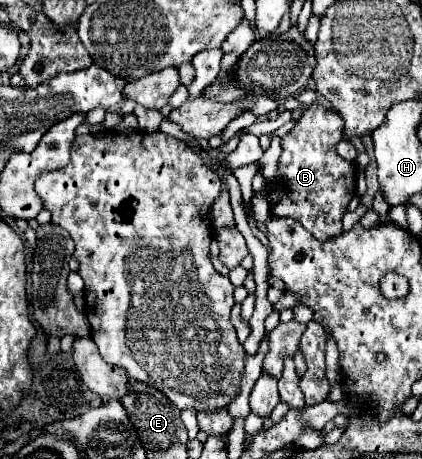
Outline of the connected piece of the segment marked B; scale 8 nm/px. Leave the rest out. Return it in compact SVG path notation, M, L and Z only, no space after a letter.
M311 105L301 115L295 129L281 137L283 153L279 157L275 183L285 189L281 189L281 197L277 197L271 205L271 213L275 217L297 219L319 241L327 241L343 233L341 219L357 191L357 171L353 161L339 157L335 151L335 145L341 141L339 119L341 117L335 111L323 105Z

